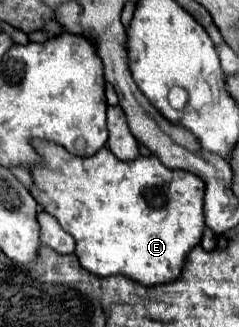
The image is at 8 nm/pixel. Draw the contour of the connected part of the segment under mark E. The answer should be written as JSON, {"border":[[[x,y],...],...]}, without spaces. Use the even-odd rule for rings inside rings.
{"border":[[[31,140],[31,146],[43,162],[41,166],[31,168],[33,186],[29,192],[45,208],[45,212],[57,218],[61,228],[75,238],[75,256],[85,270],[97,276],[123,274],[145,286],[171,282],[181,274],[187,252],[201,242],[205,228],[205,182],[201,182],[201,178],[185,170],[165,168],[155,156],[121,162],[107,148],[101,148],[93,156],[79,158],[53,142]]]}

